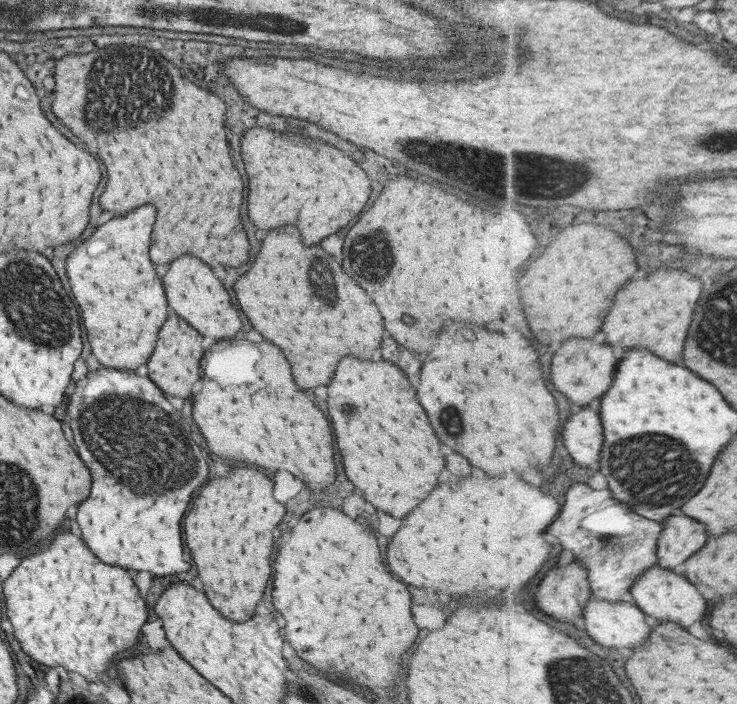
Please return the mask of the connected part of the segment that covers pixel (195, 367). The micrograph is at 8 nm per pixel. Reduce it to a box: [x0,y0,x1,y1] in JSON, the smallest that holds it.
[146,314,205,398]

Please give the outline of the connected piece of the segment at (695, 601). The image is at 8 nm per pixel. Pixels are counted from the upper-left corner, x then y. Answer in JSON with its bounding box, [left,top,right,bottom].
[632,564,709,628]

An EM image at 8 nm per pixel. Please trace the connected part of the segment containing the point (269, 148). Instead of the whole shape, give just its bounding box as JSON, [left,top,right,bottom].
[242,128,372,246]

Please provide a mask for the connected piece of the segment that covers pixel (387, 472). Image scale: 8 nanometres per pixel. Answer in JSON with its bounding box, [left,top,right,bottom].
[326,358,444,518]

